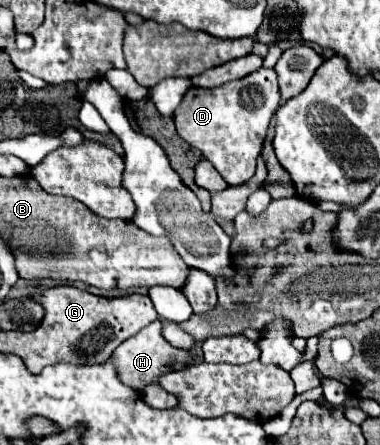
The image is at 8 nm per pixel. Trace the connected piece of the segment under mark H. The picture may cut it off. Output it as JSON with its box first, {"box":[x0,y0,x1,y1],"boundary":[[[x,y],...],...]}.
{"box":[110,321,204,391],"boundary":[[[154,321],[150,323],[148,327],[144,327],[138,335],[126,339],[116,351],[114,355],[110,357],[110,361],[116,365],[116,371],[118,371],[118,379],[136,389],[136,391],[142,391],[144,387],[152,385],[152,383],[158,383],[158,377],[162,377],[162,373],[170,373],[170,371],[180,371],[184,367],[190,367],[190,365],[200,365],[204,361],[204,355],[202,355],[202,349],[196,345],[192,349],[178,349],[178,347],[172,347],[164,337],[162,337],[162,323],[160,321]]]}

